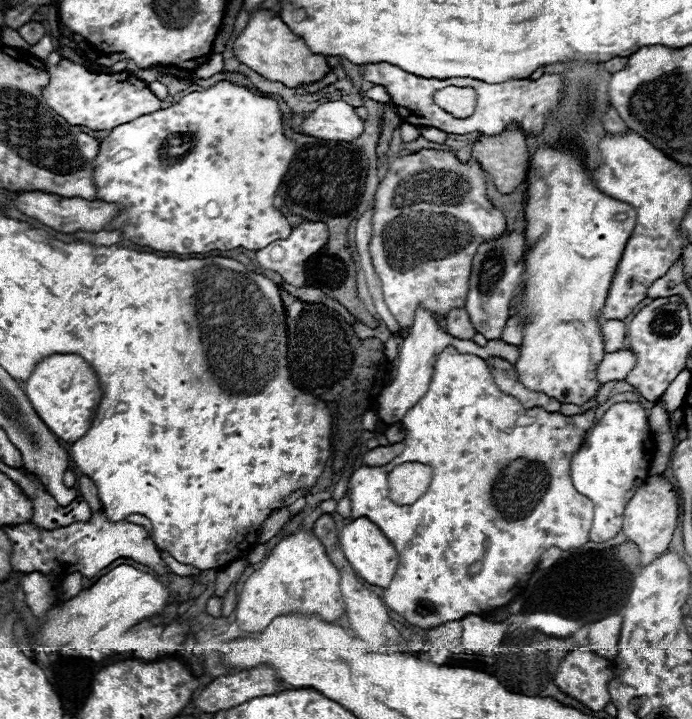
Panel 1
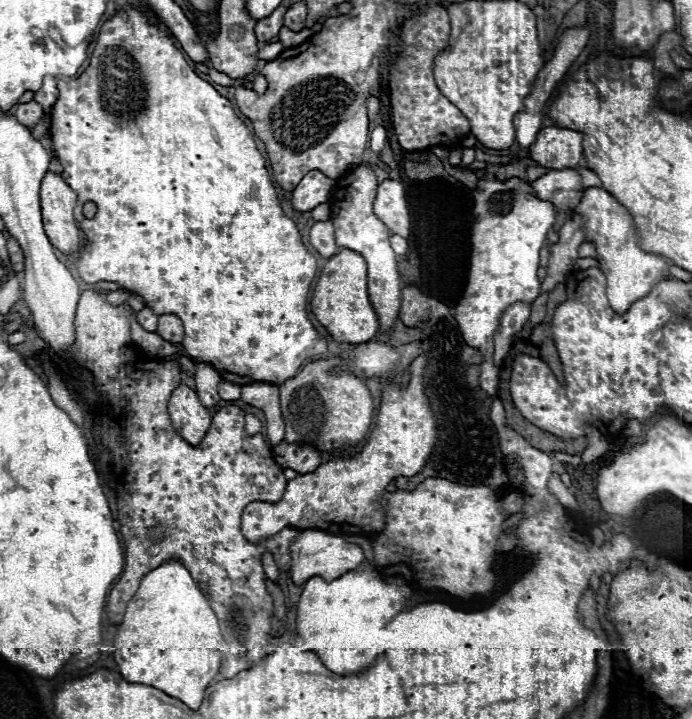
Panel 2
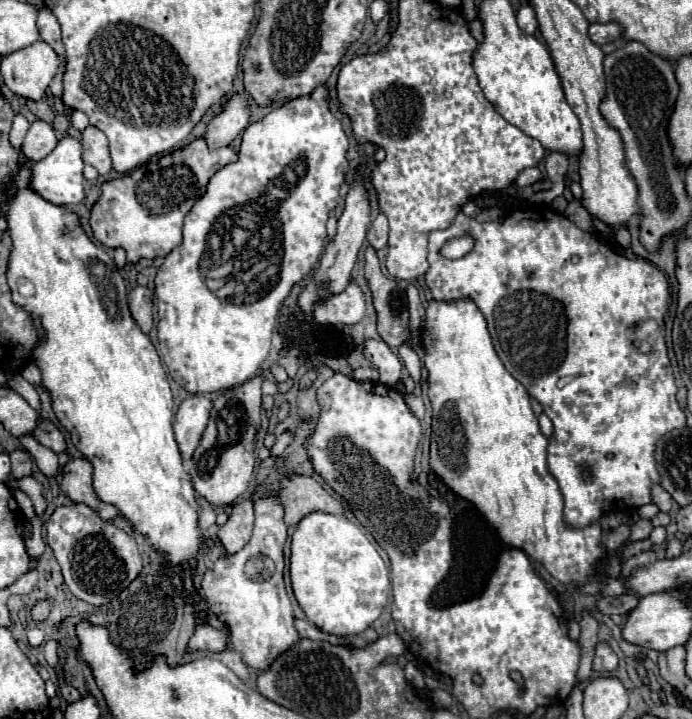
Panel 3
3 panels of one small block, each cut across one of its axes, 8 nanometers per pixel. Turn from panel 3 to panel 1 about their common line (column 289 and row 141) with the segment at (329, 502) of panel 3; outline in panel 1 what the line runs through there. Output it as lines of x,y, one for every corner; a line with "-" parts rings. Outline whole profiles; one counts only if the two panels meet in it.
508,130
498,136
480,136
474,142
472,158
502,194
510,194
526,178
530,164
526,138
518,130

